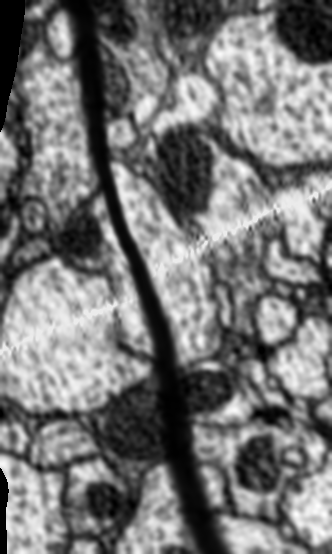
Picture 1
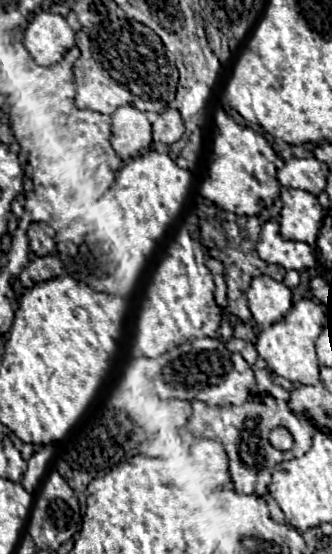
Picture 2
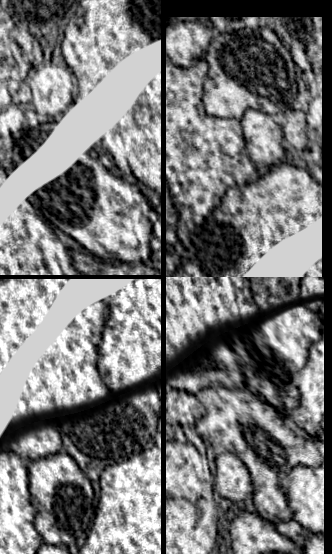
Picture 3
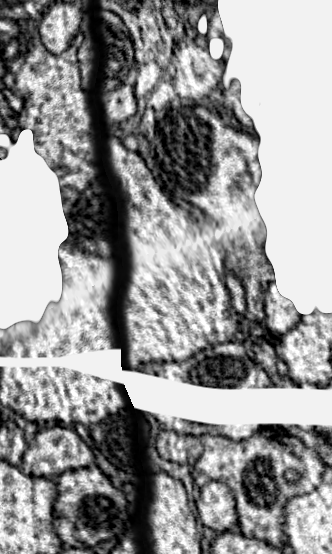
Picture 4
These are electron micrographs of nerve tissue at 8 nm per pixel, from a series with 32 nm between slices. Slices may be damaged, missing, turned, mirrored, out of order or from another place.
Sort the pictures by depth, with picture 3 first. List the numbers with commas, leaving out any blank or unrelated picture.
3, 4, 1, 2

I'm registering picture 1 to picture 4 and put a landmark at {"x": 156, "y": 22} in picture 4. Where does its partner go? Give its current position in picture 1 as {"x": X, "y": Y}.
{"x": 149, "y": 55}

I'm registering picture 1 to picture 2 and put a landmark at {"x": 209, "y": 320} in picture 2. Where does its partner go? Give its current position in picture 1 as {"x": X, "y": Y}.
{"x": 213, "y": 342}

